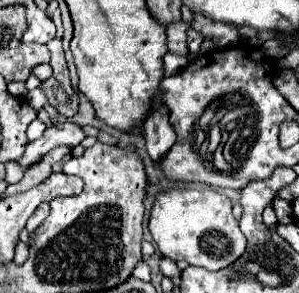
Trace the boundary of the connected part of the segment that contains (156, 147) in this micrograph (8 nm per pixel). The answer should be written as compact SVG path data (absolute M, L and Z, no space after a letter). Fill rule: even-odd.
M154 110L154 114L150 114L146 118L142 132L144 132L144 138L146 138L148 154L154 162L160 162L176 142L174 128L170 126L164 110Z

